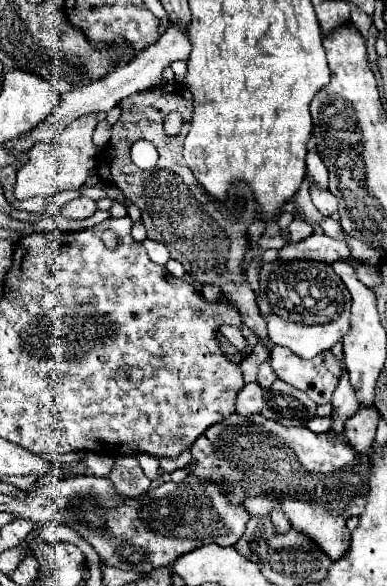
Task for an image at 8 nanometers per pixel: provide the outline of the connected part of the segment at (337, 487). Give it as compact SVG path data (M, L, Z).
M231 413L231 417L219 421L219 425L211 425L211 429L207 429L207 433L195 441L191 447L191 463L185 467L185 471L187 475L211 481L223 489L231 489L233 485L243 487L247 493L243 501L247 515L263 517L271 515L275 509L281 509L295 531L311 539L327 557L337 559L347 551L349 531L345 521L351 515L361 515L365 509L371 461L367 455L355 453L355 449L345 443L343 435L313 433L307 427L283 427L277 421L261 415L247 419L239 417L239 413Z

